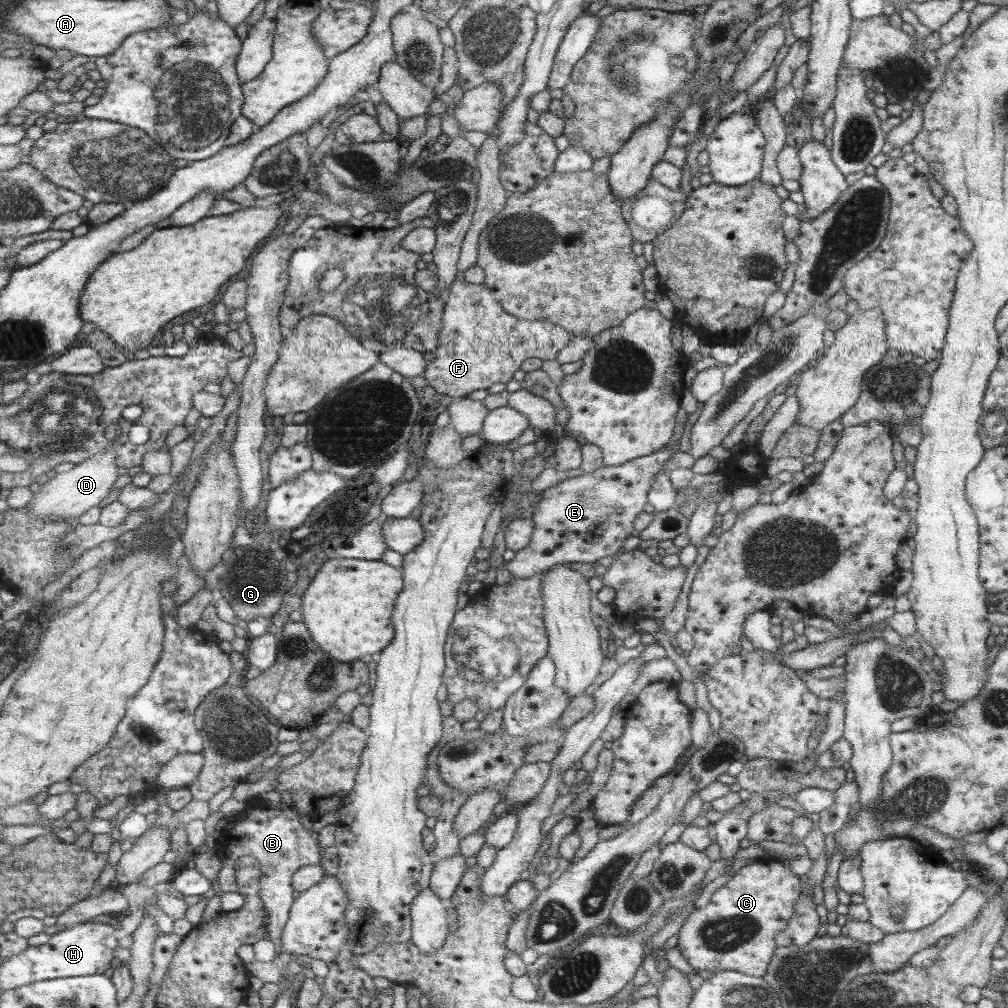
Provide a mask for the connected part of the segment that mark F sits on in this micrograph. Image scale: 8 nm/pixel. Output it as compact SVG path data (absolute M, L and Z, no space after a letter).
M459 277L447 295L440 347L430 357L423 376L441 395L462 398L475 390L487 390L497 382L511 382L527 358L557 359L572 337L552 321L521 320L513 316L486 284L472 284L465 277Z

